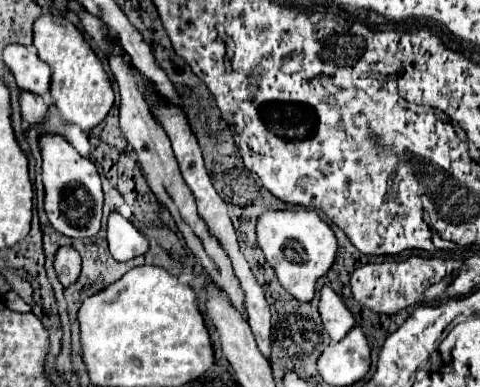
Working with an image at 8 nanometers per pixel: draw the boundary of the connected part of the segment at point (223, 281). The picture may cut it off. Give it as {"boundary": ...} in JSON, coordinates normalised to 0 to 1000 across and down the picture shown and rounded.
{"boundary":[[[240,132],[240,137],[227,147],[227,173],[231,173],[231,183],[235,183],[235,194],[240,194],[244,214],[248,214],[248,240],[252,240],[248,313],[252,313],[256,354],[260,354],[260,359],[269,364],[269,375],[281,385],[281,395],[285,395],[285,406],[290,406],[290,421],[294,421],[294,432],[298,432],[298,447],[302,447],[302,463],[306,463],[315,494],[327,504],[331,525],[340,525],[340,530],[356,545],[356,556],[360,556],[373,597],[381,602],[381,612],[385,612],[385,623],[390,623],[390,638],[402,649],[406,664],[419,669],[419,685],[423,685],[423,695],[431,700],[431,711],[435,711],[456,742],[465,742],[465,747],[477,757],[481,783],[506,809],[506,819],[515,819],[515,814],[510,814],[510,798],[506,798],[506,752],[502,752],[502,742],[498,742],[498,726],[494,726],[490,711],[485,711],[481,674],[477,674],[473,654],[456,638],[452,618],[431,597],[431,581],[423,576],[423,566],[410,556],[406,509],[402,509],[402,499],[394,494],[394,483],[385,478],[385,468],[381,468],[381,457],[377,457],[369,411],[365,411],[360,385],[356,385],[356,364],[352,364],[352,354],[344,349],[340,328],[335,328],[335,323],[319,307],[319,297],[310,292],[310,276],[306,276],[306,266],[302,266],[290,225],[281,220],[277,199],[273,199],[265,168],[260,168],[260,158],[252,152],[248,132]]]}

